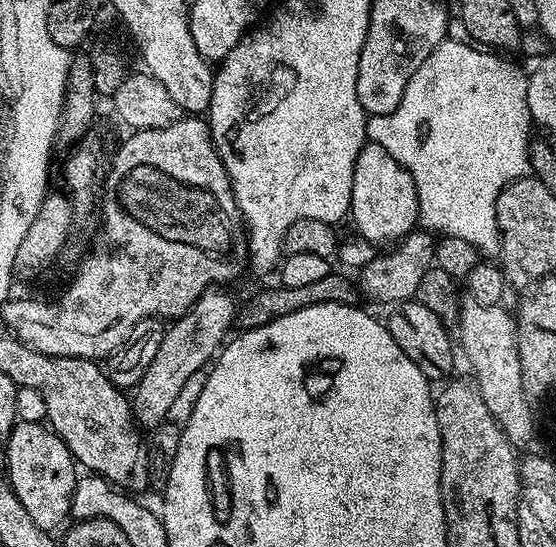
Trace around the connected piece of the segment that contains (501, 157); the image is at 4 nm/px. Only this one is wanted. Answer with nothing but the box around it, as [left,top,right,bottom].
[366,36,532,256]

